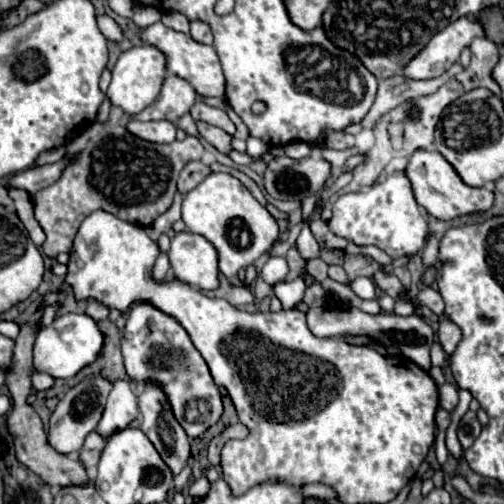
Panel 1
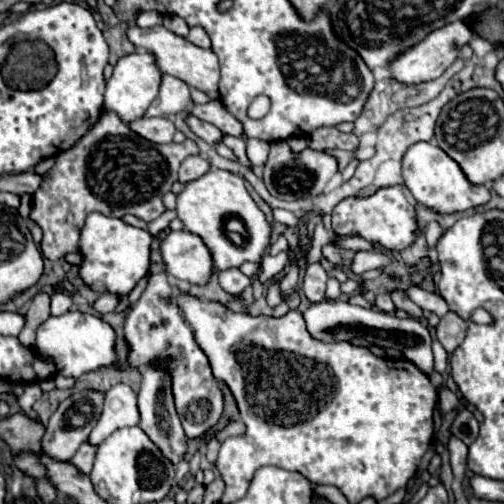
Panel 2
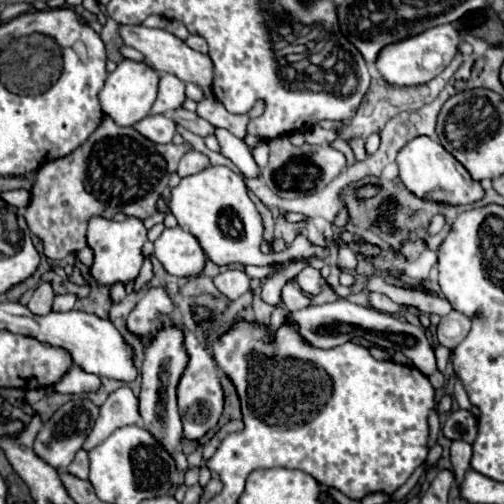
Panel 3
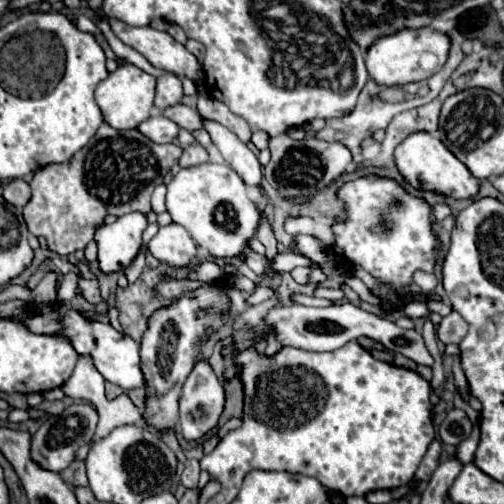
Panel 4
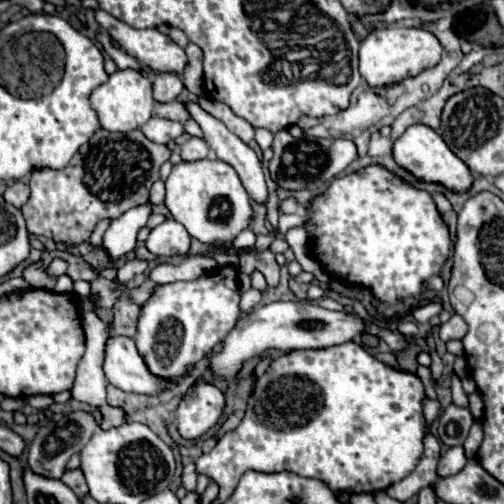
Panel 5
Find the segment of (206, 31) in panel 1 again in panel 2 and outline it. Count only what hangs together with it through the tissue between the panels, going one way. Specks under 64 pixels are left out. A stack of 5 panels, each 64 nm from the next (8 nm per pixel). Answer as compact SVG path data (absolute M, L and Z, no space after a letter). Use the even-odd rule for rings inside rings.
M196 26L196 28L190 28L188 40L190 40L192 44L196 44L196 46L202 46L202 48L210 48L210 46L212 46L212 44L210 44L210 38L208 38L208 34L206 34L206 32L204 32L204 28L200 28L200 26Z

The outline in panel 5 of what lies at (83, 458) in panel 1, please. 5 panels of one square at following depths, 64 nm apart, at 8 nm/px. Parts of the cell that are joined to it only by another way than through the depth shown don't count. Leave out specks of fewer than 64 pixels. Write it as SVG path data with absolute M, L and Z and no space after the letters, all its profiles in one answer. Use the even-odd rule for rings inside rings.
M74 468L74 470L66 470L64 476L62 476L62 482L72 488L78 496L84 496L88 494L88 484L84 480L84 474L80 472L80 468Z

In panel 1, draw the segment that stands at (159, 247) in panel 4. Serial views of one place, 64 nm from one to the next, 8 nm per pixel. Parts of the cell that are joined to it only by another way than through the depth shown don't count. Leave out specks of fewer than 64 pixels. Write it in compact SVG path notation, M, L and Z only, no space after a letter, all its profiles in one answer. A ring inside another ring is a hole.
M180 232L172 238L170 264L174 276L200 290L216 290L220 286L218 252L212 242L192 232Z

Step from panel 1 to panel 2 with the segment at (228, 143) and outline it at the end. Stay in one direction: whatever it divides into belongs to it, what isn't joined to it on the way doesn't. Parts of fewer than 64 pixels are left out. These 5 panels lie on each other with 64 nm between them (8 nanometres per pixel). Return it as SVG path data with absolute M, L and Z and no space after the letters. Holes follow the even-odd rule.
M194 116L188 118L188 126L192 128L192 132L194 132L198 138L206 140L208 144L218 144L218 142L224 140L224 134L222 134L216 126L212 126L212 124L204 122L204 120L198 120L198 118L194 118Z

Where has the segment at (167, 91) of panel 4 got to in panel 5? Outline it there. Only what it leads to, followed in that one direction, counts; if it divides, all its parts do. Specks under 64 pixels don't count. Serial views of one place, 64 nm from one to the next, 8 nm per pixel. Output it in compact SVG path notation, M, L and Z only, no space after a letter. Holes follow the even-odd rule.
M158 74L154 78L154 100L160 104L174 102L182 92L184 84L176 74Z

